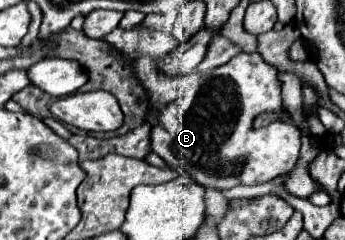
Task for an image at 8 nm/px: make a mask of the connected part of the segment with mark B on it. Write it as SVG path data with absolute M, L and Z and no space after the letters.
M258 52L254 54L238 54L234 56L228 64L226 64L226 72L224 68L220 68L222 72L212 72L212 80L200 80L198 86L190 88L182 98L170 102L164 110L160 110L160 116L158 116L158 124L152 128L150 132L150 144L152 144L152 150L172 168L176 168L180 174L188 174L196 184L204 186L204 188L216 188L216 190L228 190L228 188L234 188L234 186L254 186L254 184L264 184L264 182L270 182L274 180L276 176L280 174L286 174L290 172L296 162L298 162L298 156L300 156L300 130L294 128L292 124L286 124L286 122L272 122L270 126L266 128L260 128L260 130L252 130L252 122L254 118L260 114L260 112L282 112L282 96L280 96L280 82L276 78L276 68L272 68L270 64L266 64L262 60L262 56Z

